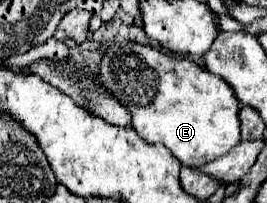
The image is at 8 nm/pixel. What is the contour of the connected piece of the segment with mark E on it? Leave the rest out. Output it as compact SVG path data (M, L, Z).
M111 40L107 48L103 48L101 64L95 70L95 80L101 88L105 88L117 102L121 102L133 116L131 124L137 134L147 144L163 144L181 164L189 168L201 168L211 160L227 154L239 140L239 108L241 104L235 100L233 90L225 84L223 78L199 68L189 58L173 58L151 46L143 46L137 42L115 42Z

